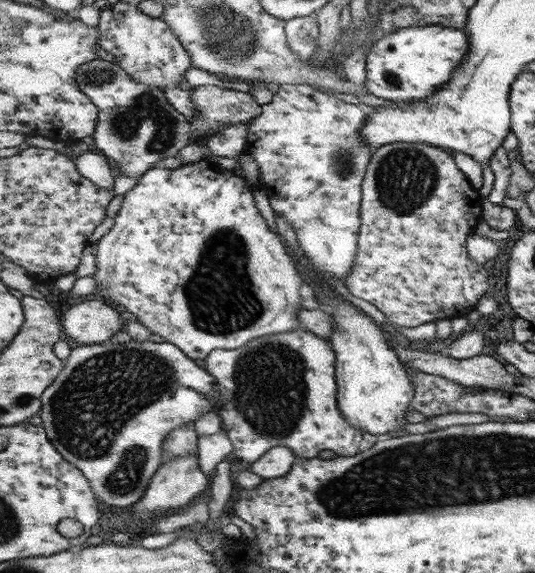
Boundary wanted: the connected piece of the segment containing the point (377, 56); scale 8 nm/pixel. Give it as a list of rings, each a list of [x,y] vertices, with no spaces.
[[[441,25],[405,27],[376,41],[366,55],[364,87],[371,95],[392,102],[426,100],[438,87],[448,83],[452,71],[468,55],[468,37],[464,29]]]

